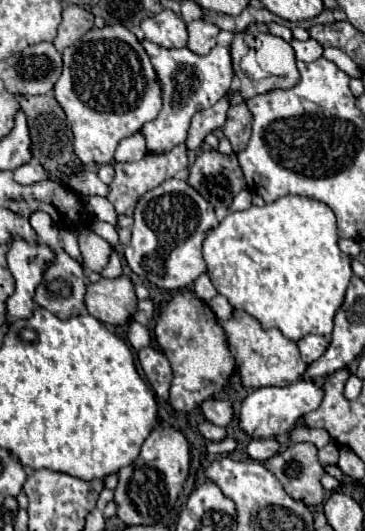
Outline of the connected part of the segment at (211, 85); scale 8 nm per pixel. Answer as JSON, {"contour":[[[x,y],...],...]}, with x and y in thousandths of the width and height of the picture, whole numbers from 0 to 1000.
{"contour":[[[392,77],[392,89],[403,92],[414,119],[447,160],[447,205],[419,228],[397,232],[386,250],[403,262],[408,288],[452,288],[468,277],[507,269],[523,220],[540,209],[573,205],[578,198],[589,198],[633,164],[633,153],[638,153],[633,100],[622,89],[605,89],[605,85],[589,85],[567,104],[540,104],[512,89],[441,92],[436,85],[419,85],[408,77]]]}

